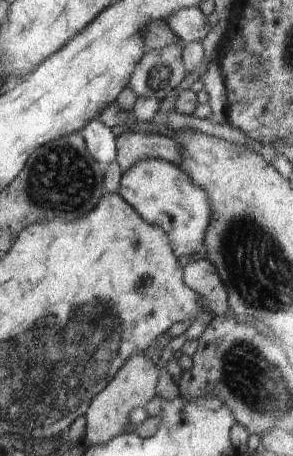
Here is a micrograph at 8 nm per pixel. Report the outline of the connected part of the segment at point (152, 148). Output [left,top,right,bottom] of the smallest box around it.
[115,131,182,173]

